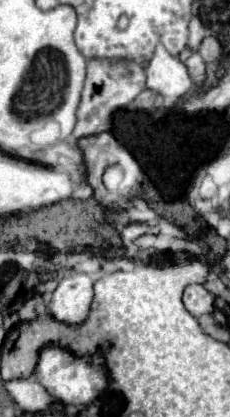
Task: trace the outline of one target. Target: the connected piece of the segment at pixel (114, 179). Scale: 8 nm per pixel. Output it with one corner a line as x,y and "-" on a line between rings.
119,165
109,167
109,169
105,171
105,175
103,175
105,187
107,187
109,191
117,191
117,187
119,187
119,183
121,183
121,177
123,177
123,169
121,169

